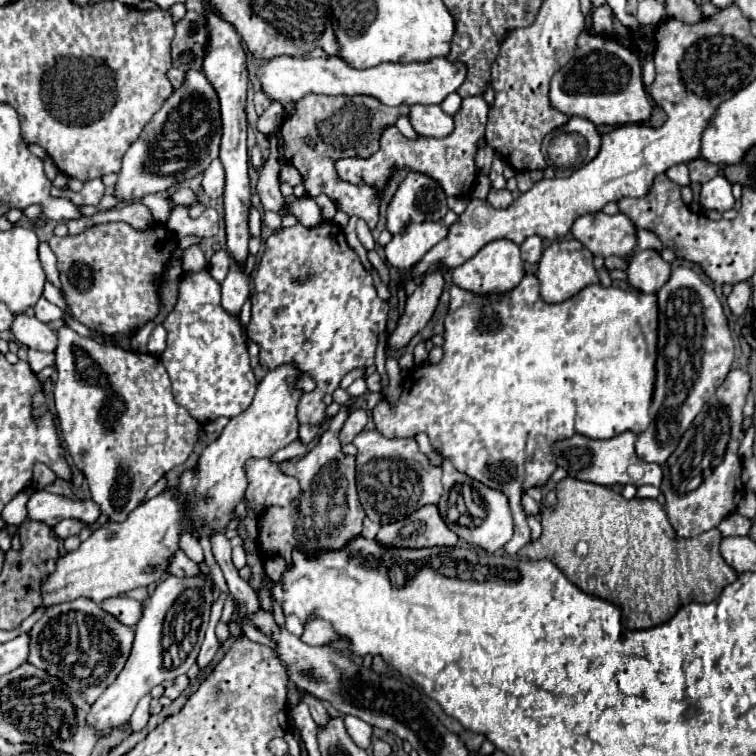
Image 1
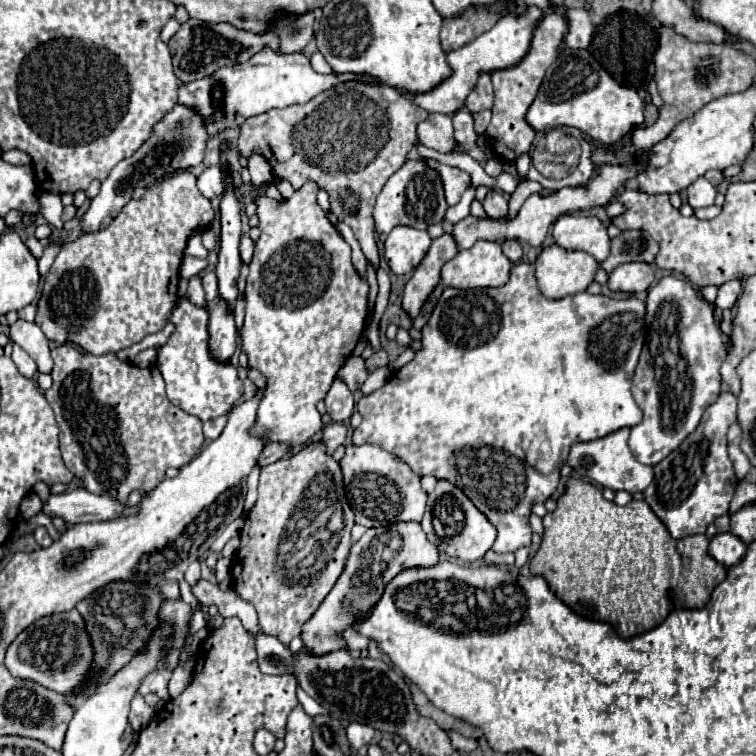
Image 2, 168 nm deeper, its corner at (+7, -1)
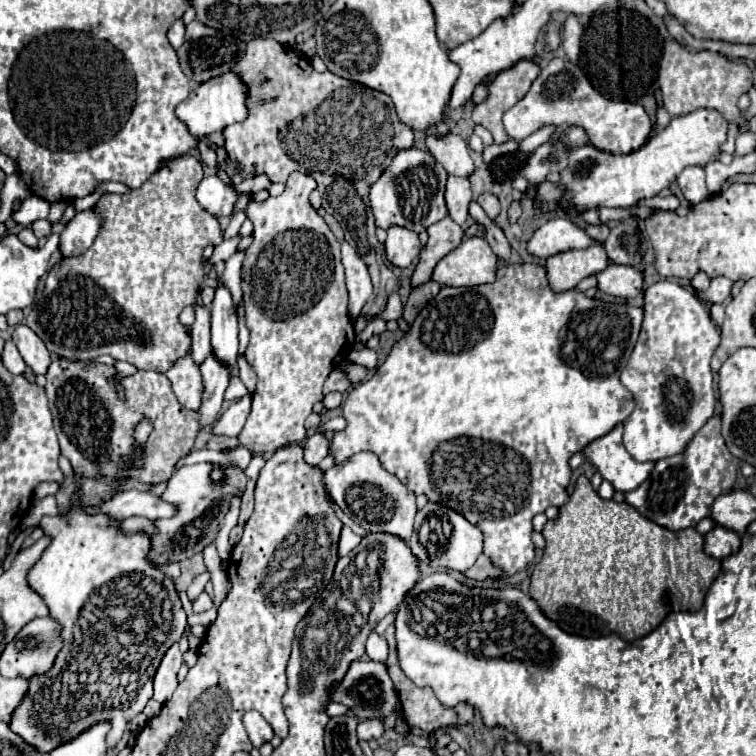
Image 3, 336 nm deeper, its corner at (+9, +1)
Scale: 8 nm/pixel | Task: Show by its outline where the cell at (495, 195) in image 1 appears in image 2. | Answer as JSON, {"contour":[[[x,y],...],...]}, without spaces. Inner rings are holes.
{"contour":[[[489,190],[483,200],[483,208],[489,218],[503,218],[507,216],[507,196],[499,190]]]}

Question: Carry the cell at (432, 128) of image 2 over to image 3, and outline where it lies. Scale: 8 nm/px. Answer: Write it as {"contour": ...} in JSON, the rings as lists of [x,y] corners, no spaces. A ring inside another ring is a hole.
{"contour":[[[447,134],[443,138],[427,136],[425,142],[427,142],[429,152],[447,170],[447,174],[463,176],[463,178],[473,174],[475,166],[469,156],[469,148],[461,136],[457,136],[457,134]]]}

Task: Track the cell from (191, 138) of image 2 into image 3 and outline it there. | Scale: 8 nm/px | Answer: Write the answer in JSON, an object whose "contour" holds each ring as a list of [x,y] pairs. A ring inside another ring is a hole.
{"contour":[[[85,210],[79,212],[61,232],[59,236],[59,252],[69,258],[69,256],[79,256],[83,254],[93,240],[97,238],[101,226],[101,218],[95,214],[95,210]]]}

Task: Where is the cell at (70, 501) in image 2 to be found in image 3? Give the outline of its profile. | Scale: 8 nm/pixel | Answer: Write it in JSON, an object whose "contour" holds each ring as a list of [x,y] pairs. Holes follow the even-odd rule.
{"contour":[[[125,490],[125,492],[119,492],[115,498],[103,502],[101,506],[87,508],[87,512],[105,512],[117,520],[125,520],[131,516],[145,516],[149,520],[159,520],[159,518],[175,516],[177,506],[161,500],[151,492]]]}

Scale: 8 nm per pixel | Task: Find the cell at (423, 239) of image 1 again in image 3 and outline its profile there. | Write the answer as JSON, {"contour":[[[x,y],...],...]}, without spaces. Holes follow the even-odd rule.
{"contour":[[[391,226],[387,230],[385,250],[387,250],[385,252],[387,260],[393,266],[407,268],[419,256],[421,242],[419,242],[419,236],[413,230],[407,230],[407,228],[401,228],[401,226]]]}

